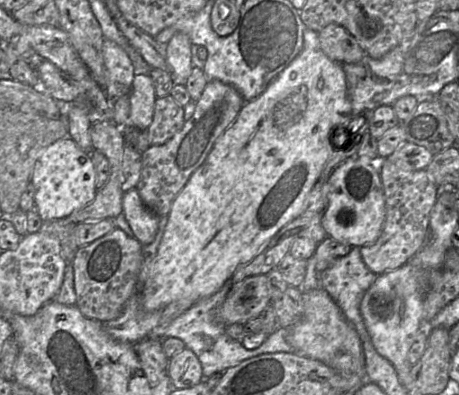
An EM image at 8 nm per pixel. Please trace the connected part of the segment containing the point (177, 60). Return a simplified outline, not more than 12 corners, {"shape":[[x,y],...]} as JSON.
{"shape":[[175,33],[164,45],[175,84],[192,69],[190,38]]}

